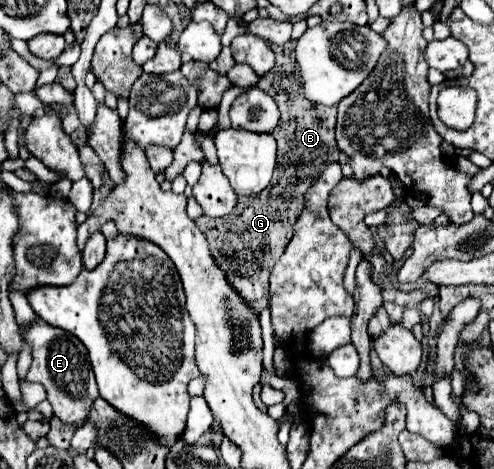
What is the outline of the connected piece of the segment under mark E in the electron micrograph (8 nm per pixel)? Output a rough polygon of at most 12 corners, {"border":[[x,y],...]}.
{"border":[[37,318],[29,382],[53,414],[87,422],[99,398],[87,348]]}

